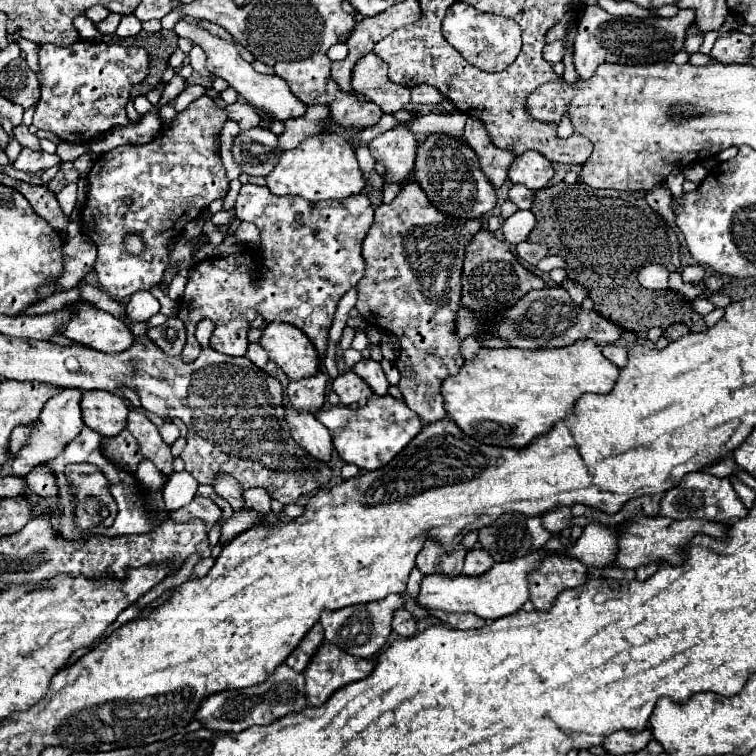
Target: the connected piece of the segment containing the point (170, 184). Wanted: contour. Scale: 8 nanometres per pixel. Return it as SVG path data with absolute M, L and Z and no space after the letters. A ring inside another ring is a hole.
M207 95L199 97L191 107L179 113L173 123L161 129L161 135L145 145L121 145L105 155L101 155L93 169L87 175L89 195L87 203L81 211L81 233L87 235L97 245L97 261L95 273L103 285L103 289L117 299L131 297L137 291L149 291L159 285L169 265L169 245L183 235L185 225L197 219L215 199L223 199L229 191L229 179L225 175L225 167L219 155L219 135L227 121L227 111L217 107L213 99ZM125 197L131 197L133 203L125 205ZM139 235L145 243L143 253L131 255L125 249L125 237Z

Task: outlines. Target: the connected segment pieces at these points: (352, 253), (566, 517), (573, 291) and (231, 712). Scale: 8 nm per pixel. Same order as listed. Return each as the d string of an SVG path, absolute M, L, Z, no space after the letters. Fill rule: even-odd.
M243 185L235 203L235 215L253 219L261 231L261 246L239 255L211 257L191 267L185 295L179 303L181 315L177 313L187 331L181 359L185 363L197 359L195 327L201 319L215 323L211 349L233 357L245 355L247 331L258 314L267 322L283 321L299 327L317 351L325 351L339 299L363 277L361 243L369 233L373 213L375 209L365 193L329 203L311 203L293 195L277 197L267 187ZM253 273L263 277L257 285L253 283Z
M561 507L561 511L549 511L549 515L541 517L541 525L553 535L561 535L567 527L571 527L571 509Z
M565 279L561 287L563 287L563 289L565 289L569 295L571 295L571 299L573 299L575 303L583 303L583 299L587 297L585 287L581 287L579 283L575 283L575 281L571 281L571 279Z
M283 663L261 685L253 685L253 687L237 689L237 691L219 691L217 695L209 695L209 699L201 701L195 713L195 719L205 729L211 729L211 731L239 733L251 725L269 725L289 713L299 713L305 707L307 707L307 695L305 695L303 673L297 673Z

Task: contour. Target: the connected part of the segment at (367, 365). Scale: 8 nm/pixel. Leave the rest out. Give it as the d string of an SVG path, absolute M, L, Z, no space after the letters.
M371 359L359 361L359 363L353 367L353 371L355 371L365 383L369 383L369 387L371 387L371 391L373 391L375 395L379 395L379 397L387 395L389 383L387 383L385 373L383 373L383 369L381 369L381 365L379 365L377 361L371 361Z

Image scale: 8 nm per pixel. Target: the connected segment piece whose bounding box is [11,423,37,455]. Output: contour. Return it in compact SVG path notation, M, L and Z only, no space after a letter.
M37 423L31 425L31 427L19 427L19 429L13 431L13 435L11 435L11 455L17 455L17 451L27 443L27 437L29 437L31 431L35 431L35 427L37 427Z

